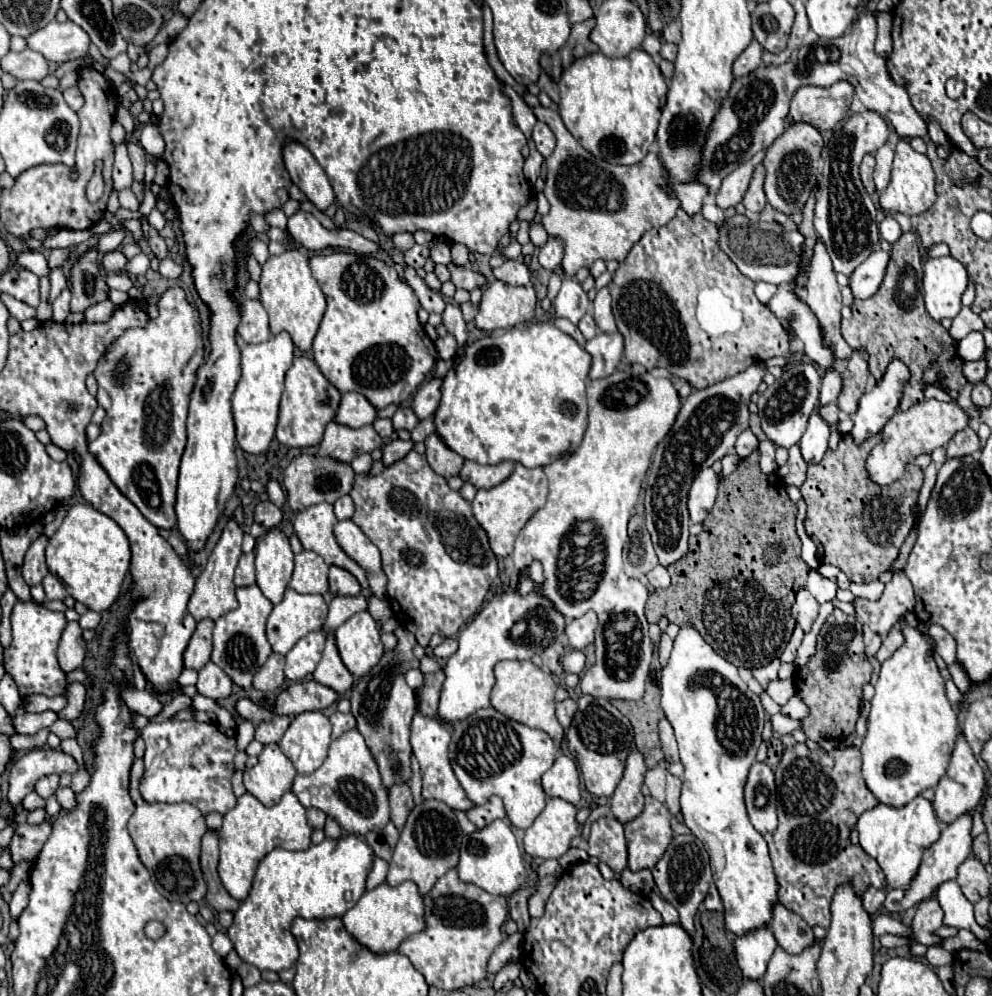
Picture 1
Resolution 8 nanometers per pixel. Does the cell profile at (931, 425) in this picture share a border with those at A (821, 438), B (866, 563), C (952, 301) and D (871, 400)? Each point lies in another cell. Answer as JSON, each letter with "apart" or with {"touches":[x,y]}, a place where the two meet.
{"A":"apart","B":{"touches":[868,473]},"C":"apart","D":{"touches":[888,420]}}

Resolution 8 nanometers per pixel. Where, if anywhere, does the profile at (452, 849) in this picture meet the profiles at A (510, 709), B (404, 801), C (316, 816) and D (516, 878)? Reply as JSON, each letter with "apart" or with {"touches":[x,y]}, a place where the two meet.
{"A":"apart","B":{"touches":[407,816]},"C":"apart","D":{"touches":[459,851]}}

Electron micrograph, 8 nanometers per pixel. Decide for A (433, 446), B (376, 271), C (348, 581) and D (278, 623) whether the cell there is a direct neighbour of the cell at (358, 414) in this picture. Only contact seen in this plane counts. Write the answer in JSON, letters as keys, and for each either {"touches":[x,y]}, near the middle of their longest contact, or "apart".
{"A":"apart","B":{"touches":[364,396]},"C":"apart","D":"apart"}

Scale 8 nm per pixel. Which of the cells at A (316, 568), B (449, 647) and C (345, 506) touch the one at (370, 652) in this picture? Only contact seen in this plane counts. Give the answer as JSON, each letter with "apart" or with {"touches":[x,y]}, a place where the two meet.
{"A":"apart","B":"apart","C":"apart"}

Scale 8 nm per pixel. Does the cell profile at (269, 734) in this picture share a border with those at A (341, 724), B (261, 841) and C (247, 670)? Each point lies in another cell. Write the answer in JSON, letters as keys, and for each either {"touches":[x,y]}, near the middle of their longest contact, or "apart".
{"A":"apart","B":"apart","C":"apart"}

